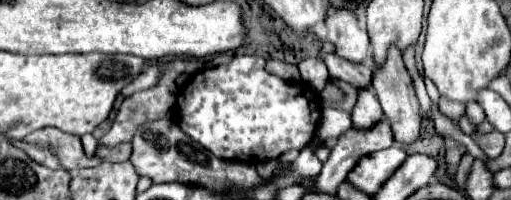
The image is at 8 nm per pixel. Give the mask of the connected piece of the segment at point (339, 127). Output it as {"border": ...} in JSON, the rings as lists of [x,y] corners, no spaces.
{"border":[[[323,109],[323,119],[319,121],[319,135],[323,137],[325,145],[331,147],[331,143],[351,127],[349,113],[335,111],[335,109]]]}

